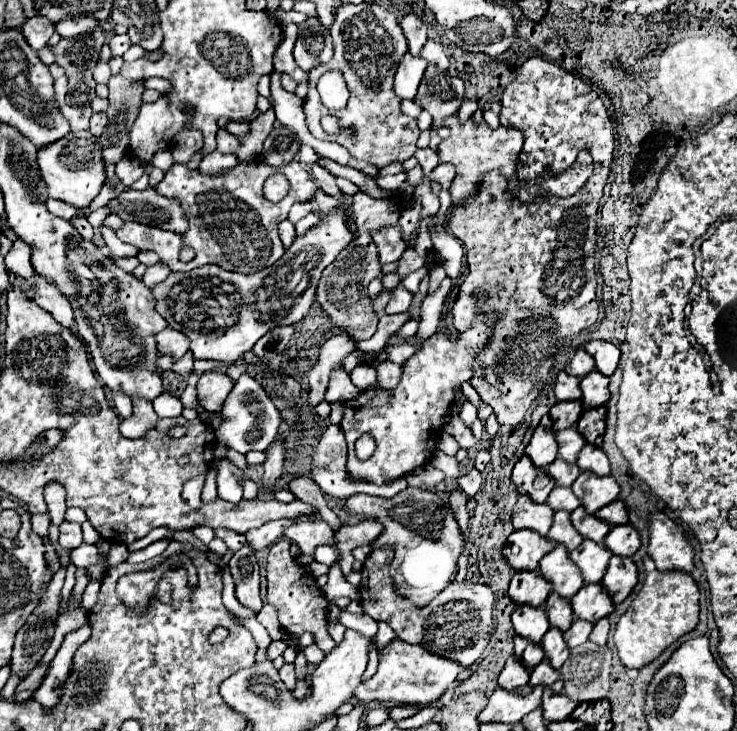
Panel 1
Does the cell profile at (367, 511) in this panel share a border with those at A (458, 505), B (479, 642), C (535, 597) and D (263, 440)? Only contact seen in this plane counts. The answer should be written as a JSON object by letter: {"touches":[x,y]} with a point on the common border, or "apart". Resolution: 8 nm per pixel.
{"A":{"touches":[454,515]},"B":{"touches":[406,597]},"C":"apart","D":"apart"}

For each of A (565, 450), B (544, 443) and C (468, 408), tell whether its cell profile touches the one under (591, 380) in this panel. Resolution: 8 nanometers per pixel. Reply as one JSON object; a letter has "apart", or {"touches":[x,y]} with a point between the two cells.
{"A":"apart","B":"apart","C":"apart"}

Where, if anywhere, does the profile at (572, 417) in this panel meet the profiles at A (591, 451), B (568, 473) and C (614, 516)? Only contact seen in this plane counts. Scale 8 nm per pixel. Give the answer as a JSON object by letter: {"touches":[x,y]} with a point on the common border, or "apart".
{"A":"apart","B":"apart","C":"apart"}

